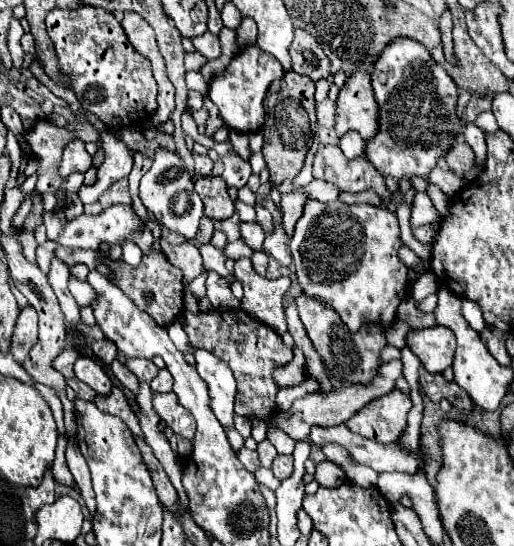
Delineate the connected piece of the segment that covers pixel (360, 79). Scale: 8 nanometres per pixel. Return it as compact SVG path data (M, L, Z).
M363 71L347 77L335 105L337 135L341 137L349 129L359 131L363 139L371 139L377 133L377 103L371 91L371 77Z

